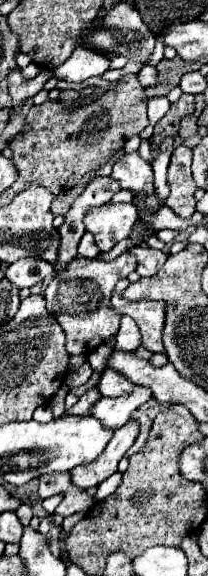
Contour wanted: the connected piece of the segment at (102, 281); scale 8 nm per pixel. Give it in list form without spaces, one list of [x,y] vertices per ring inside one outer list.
[[[129,252],[121,254],[119,258],[111,262],[103,260],[87,260],[87,258],[75,258],[69,264],[69,272],[59,272],[51,284],[45,290],[47,310],[55,316],[55,320],[63,326],[67,334],[67,352],[69,354],[89,354],[99,344],[111,340],[121,322],[121,314],[117,314],[109,306],[109,298],[113,292],[113,286],[119,278],[127,278],[137,268],[137,258]]]

